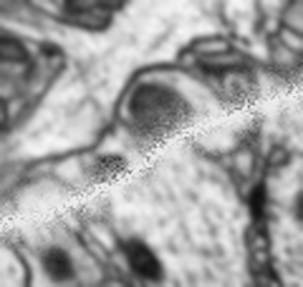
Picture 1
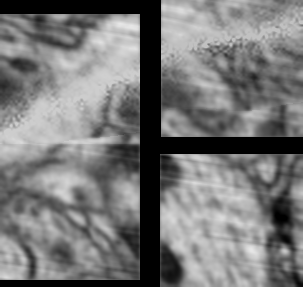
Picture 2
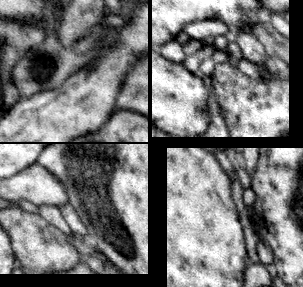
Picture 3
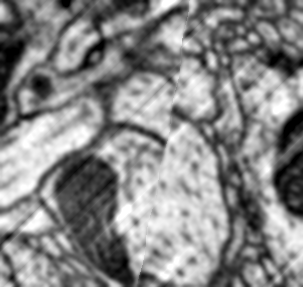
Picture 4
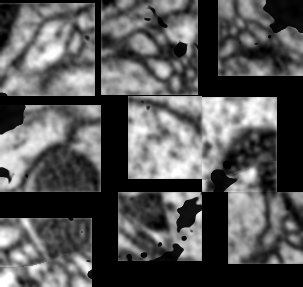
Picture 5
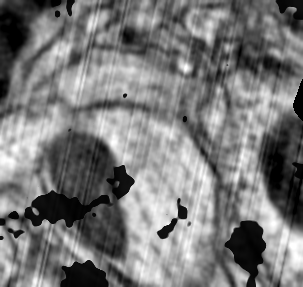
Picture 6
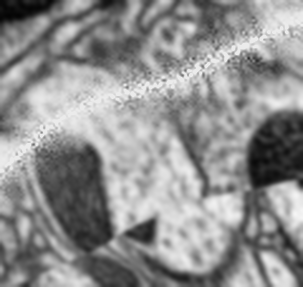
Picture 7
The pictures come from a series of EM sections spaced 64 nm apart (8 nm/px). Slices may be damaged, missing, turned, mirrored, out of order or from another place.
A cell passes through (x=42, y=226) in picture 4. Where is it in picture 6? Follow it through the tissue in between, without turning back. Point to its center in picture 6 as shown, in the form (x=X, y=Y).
(x=10, y=203)

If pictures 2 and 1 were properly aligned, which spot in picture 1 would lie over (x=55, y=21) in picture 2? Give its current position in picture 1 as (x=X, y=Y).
(x=83, y=5)

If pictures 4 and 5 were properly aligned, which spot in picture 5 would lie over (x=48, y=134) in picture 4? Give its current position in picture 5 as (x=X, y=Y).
(x=33, y=132)

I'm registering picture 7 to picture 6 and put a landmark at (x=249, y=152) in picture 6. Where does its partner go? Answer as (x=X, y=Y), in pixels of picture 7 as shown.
(x=237, y=155)

